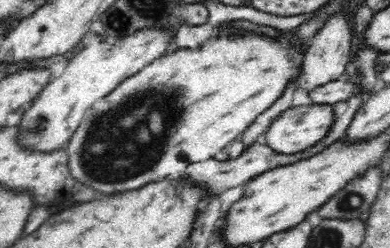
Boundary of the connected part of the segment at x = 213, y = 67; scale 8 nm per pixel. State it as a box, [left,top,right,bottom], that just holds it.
[65,25,305,195]

